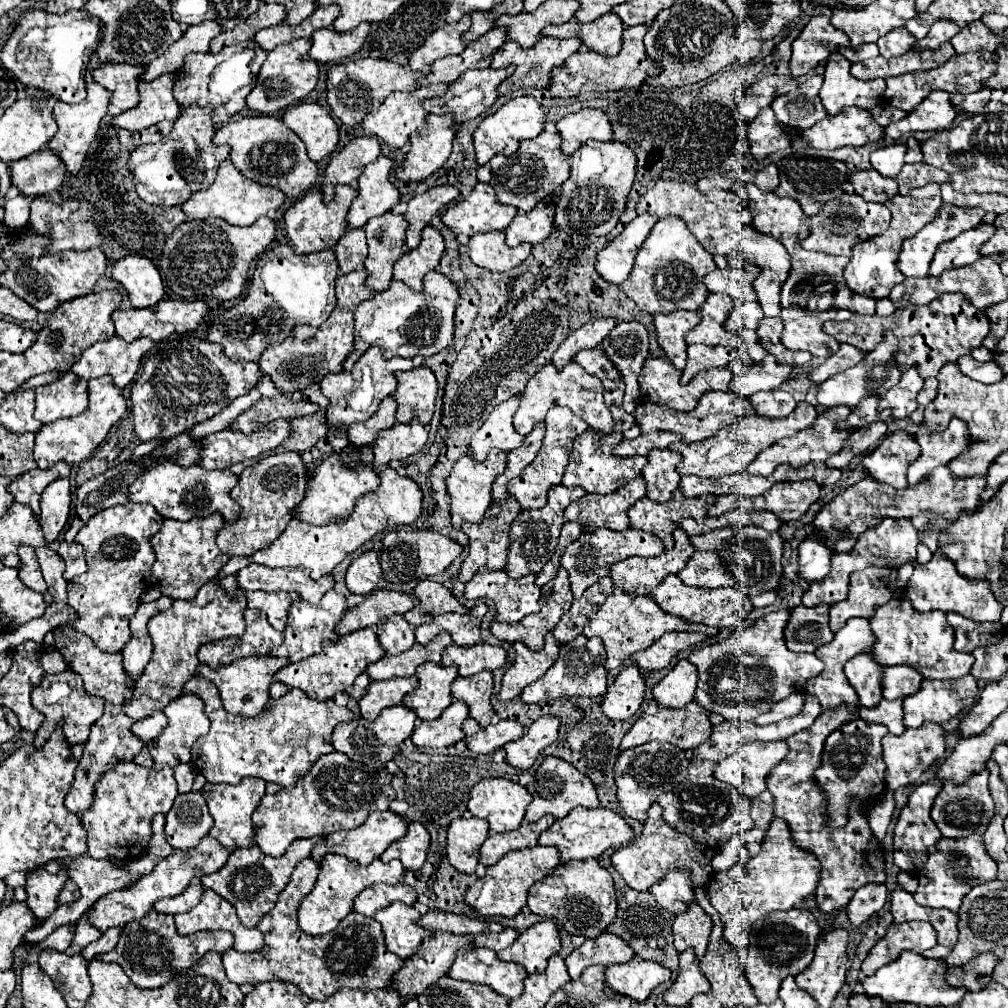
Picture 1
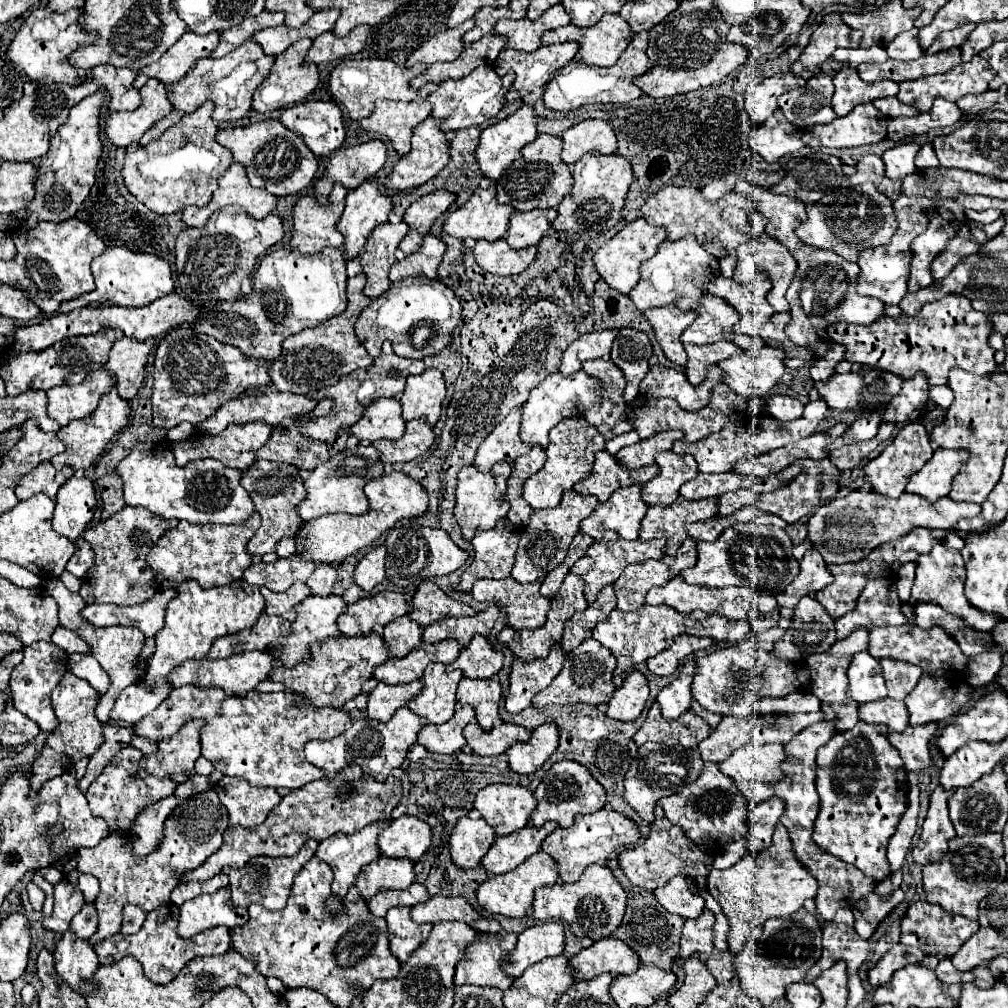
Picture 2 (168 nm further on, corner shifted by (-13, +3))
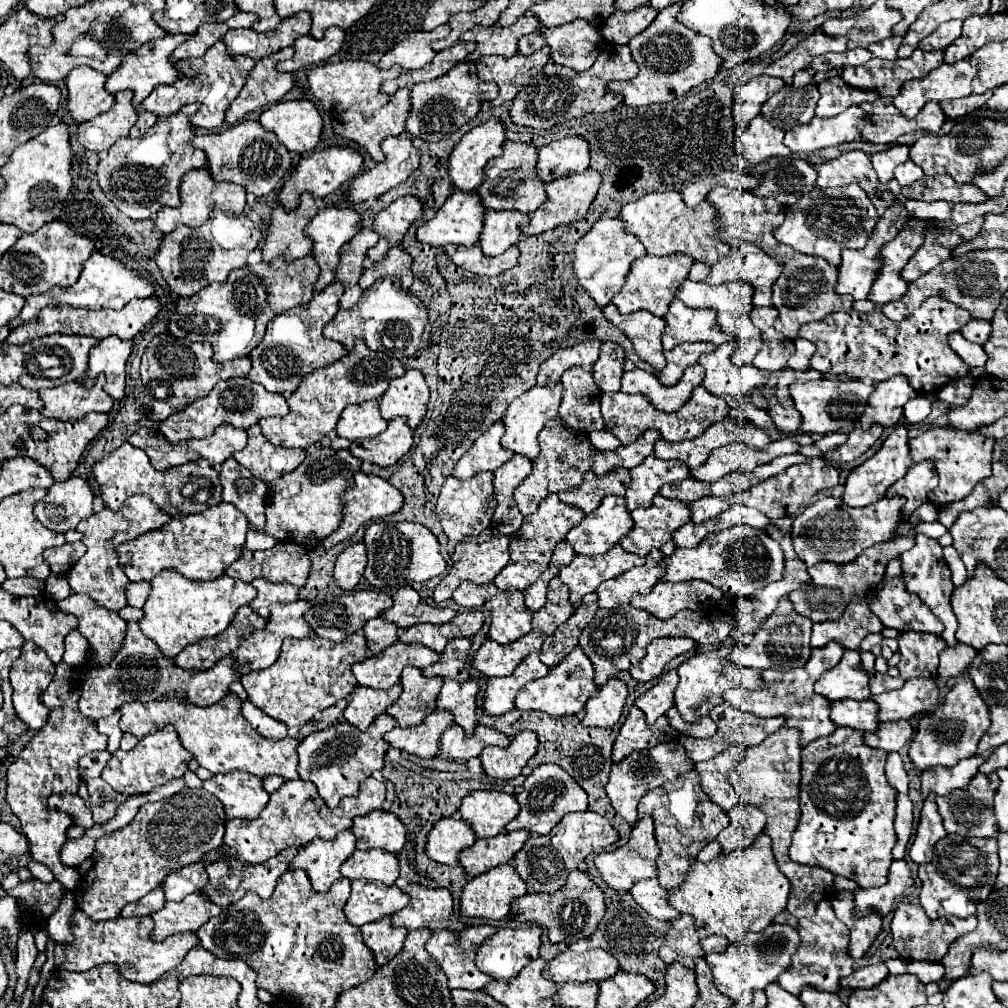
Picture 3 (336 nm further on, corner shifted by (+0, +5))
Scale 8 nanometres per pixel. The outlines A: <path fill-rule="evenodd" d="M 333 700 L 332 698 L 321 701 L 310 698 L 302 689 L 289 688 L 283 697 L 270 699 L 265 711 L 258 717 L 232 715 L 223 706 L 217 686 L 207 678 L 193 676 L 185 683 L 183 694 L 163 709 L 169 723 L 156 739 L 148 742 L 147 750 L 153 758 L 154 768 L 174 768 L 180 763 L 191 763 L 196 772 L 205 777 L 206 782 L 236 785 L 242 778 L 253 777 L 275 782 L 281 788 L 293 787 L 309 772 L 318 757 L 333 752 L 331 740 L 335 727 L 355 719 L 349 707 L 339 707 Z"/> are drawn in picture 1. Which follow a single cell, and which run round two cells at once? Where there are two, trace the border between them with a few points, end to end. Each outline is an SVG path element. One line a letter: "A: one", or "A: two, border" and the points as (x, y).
A: two, border (183, 694), (194, 693), (201, 700), (209, 722), (209, 730), (190, 748), (191, 762)

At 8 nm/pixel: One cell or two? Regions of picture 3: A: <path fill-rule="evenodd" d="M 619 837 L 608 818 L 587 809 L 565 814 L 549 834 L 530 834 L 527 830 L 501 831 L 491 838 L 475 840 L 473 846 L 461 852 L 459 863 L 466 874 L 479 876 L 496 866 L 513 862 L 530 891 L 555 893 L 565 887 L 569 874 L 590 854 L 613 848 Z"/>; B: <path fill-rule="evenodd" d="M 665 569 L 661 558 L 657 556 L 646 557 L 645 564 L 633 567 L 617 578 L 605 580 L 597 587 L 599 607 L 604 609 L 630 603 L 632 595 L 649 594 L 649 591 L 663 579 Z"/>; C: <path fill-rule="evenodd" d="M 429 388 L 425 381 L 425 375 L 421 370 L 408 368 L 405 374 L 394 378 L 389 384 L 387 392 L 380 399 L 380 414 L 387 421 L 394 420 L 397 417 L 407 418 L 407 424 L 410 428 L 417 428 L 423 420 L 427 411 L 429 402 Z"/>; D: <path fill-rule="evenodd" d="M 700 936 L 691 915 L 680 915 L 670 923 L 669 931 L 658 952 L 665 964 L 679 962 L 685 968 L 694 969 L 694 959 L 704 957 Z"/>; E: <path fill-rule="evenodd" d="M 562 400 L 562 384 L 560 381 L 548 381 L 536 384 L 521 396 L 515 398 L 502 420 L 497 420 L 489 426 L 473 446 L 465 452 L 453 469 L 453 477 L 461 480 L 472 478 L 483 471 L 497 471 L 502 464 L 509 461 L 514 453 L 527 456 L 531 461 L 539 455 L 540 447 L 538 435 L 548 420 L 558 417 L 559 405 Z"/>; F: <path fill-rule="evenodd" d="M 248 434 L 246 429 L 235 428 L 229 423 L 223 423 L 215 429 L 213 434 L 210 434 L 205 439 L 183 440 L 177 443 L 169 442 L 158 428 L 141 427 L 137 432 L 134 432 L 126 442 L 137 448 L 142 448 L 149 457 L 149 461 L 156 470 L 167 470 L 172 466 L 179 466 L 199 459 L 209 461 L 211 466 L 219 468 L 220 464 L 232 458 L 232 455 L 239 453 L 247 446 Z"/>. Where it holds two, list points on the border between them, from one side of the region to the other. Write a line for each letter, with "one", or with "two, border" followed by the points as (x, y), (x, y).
A: two, border (530, 834), (514, 854), (513, 861)
B: one
C: one
D: one
E: two, border (502, 420), (503, 432), (499, 442), (513, 453)
F: one

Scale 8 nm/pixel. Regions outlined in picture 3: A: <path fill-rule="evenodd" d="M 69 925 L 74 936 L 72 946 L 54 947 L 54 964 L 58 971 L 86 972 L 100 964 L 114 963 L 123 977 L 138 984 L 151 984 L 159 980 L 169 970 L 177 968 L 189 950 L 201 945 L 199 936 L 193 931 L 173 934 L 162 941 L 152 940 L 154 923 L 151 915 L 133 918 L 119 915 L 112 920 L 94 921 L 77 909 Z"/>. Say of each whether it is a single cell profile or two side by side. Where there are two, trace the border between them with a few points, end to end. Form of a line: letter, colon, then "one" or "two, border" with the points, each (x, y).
A: one

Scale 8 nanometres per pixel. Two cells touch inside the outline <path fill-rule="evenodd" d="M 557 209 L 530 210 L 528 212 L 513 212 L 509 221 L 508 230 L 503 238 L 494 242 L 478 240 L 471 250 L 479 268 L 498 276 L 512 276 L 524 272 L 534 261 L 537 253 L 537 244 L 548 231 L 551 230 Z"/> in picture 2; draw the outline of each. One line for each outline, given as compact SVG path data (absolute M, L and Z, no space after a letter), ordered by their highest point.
M557 209L513 212L503 240L513 250L537 246L538 242L551 230Z
M478 240L471 250L479 268L498 276L512 276L524 272L534 261L537 246L513 250L506 240L494 242Z

